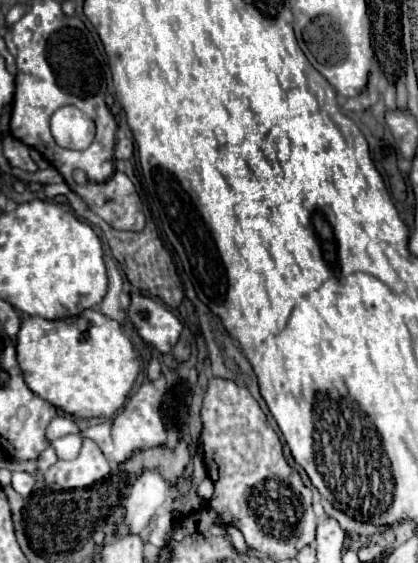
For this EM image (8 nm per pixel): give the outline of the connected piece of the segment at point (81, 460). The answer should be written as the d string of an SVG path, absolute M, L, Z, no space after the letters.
M82 438L82 450L76 460L58 460L44 476L48 484L58 484L60 488L86 488L96 480L110 474L110 462L104 458L102 450L90 438Z

